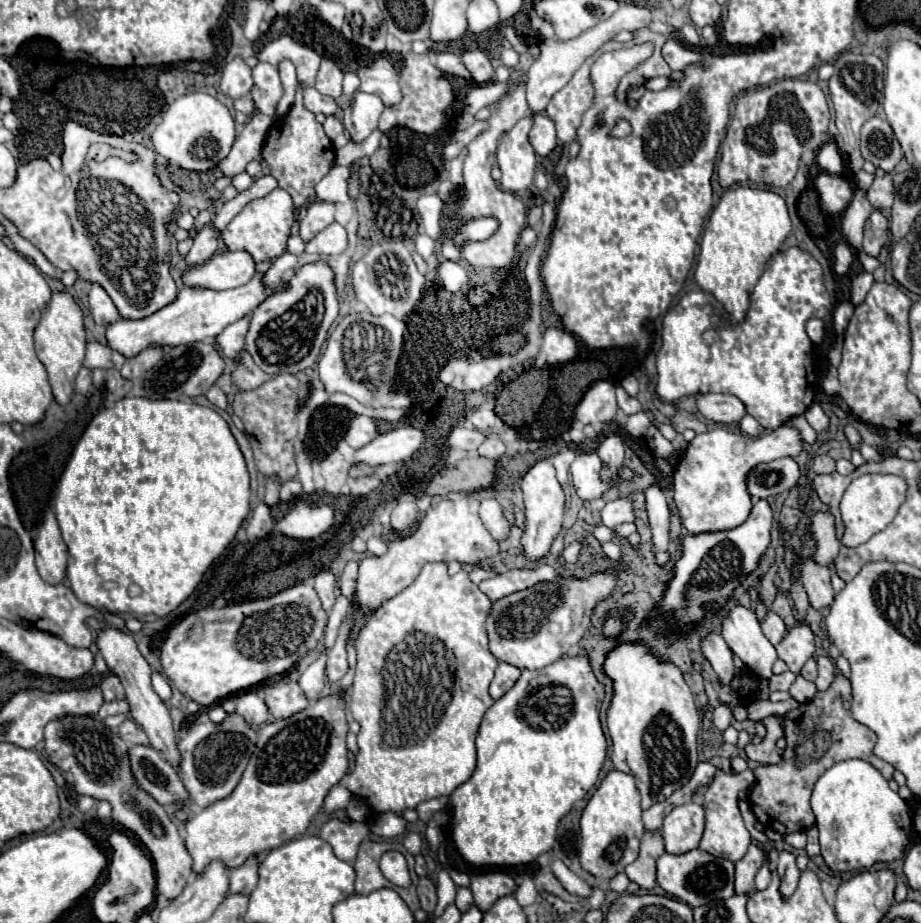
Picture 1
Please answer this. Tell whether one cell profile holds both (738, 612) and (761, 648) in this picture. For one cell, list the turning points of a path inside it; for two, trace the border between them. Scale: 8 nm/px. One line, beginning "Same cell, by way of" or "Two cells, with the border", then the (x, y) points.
Same cell, by way of (746, 620)

